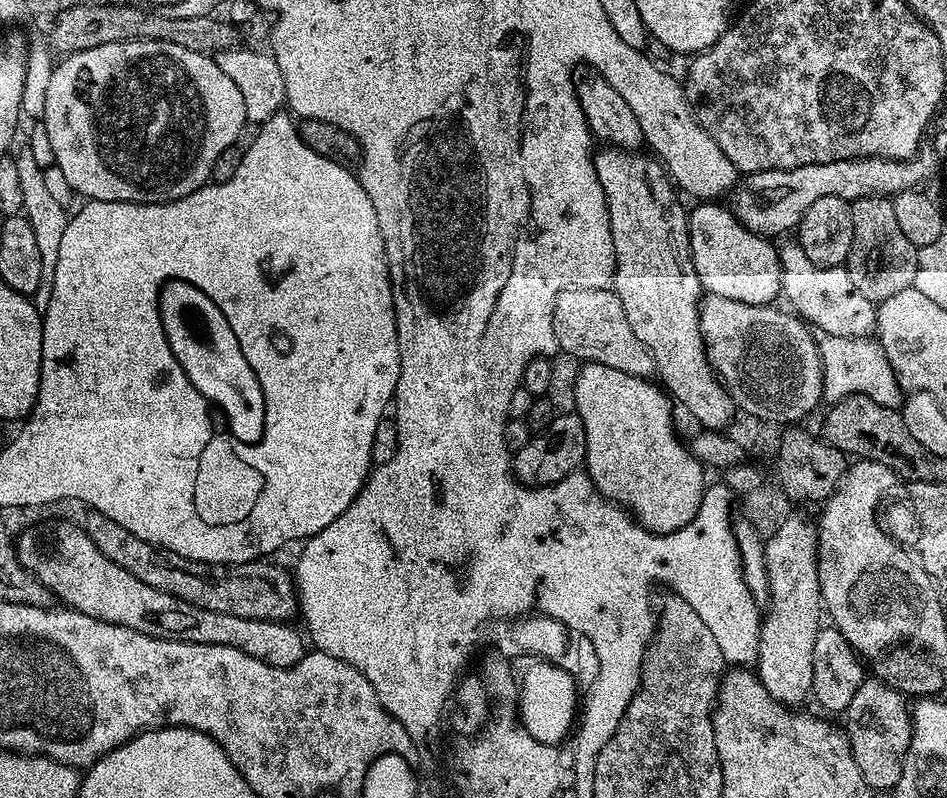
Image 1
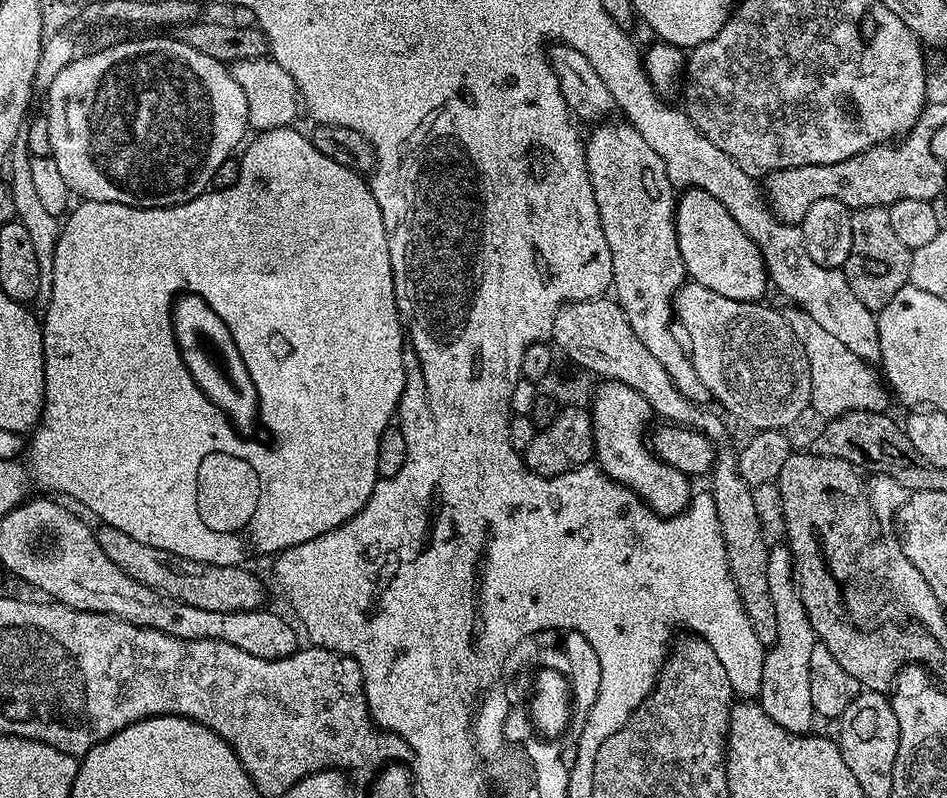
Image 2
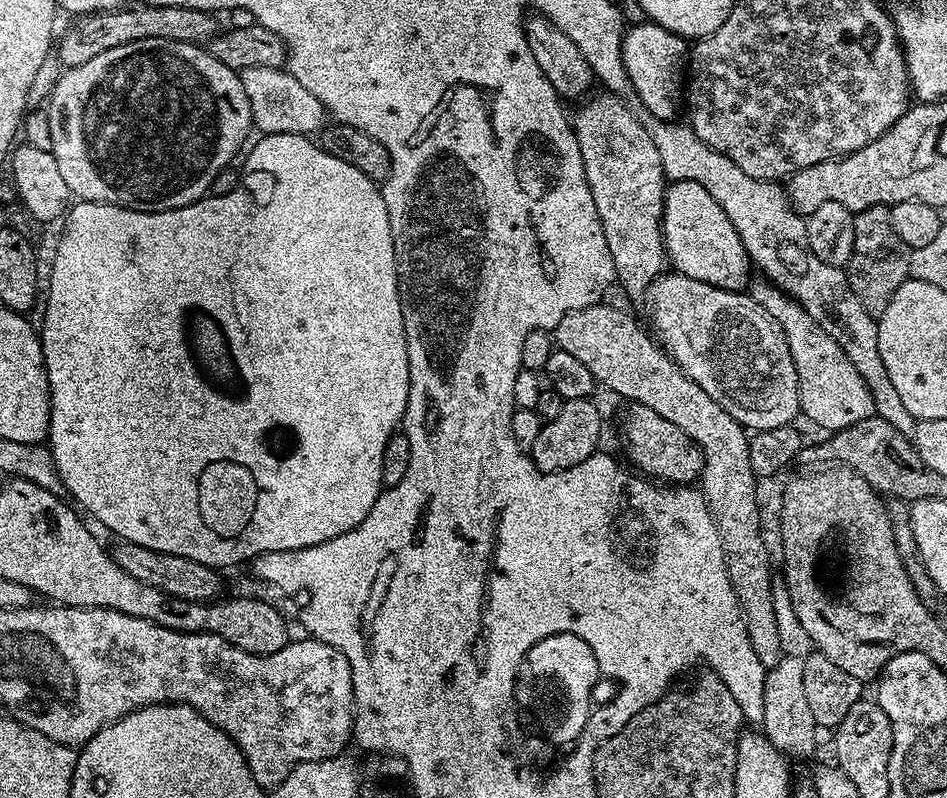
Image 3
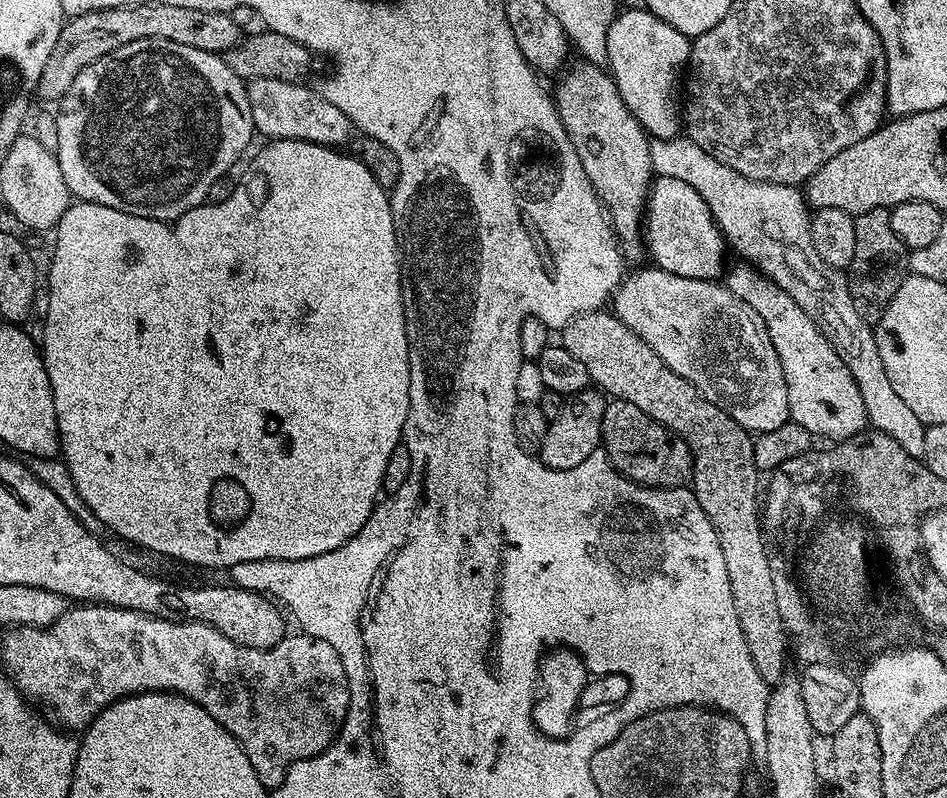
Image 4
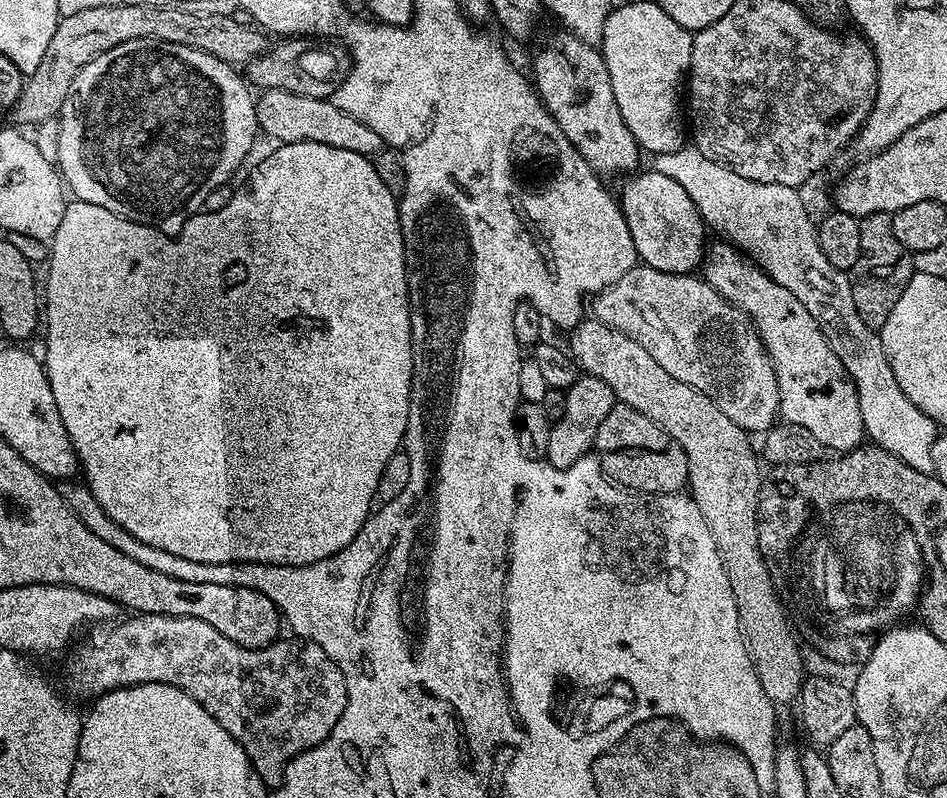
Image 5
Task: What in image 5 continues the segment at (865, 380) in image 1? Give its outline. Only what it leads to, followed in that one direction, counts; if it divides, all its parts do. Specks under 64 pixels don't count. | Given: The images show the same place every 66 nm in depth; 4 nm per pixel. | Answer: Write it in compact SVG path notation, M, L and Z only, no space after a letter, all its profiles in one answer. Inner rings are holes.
M727 242L716 243L720 244L707 249L706 259L702 264L702 279L714 290L718 290L722 298L729 300L735 308L742 309L746 315L752 317L752 324L762 338L778 378L779 419L785 424L803 426L805 430L810 430L810 434L814 434L814 438L818 438L818 442L822 442L825 449L833 453L843 454L852 448L859 448L865 443L866 433L862 422L862 410L858 410L856 387L846 366L842 366L838 354L822 334L818 322L810 318L810 310L806 310L806 306L802 306L802 302L798 302L798 298L794 298L794 294L790 294L786 286L778 286L778 282L767 276L741 249L734 248Z

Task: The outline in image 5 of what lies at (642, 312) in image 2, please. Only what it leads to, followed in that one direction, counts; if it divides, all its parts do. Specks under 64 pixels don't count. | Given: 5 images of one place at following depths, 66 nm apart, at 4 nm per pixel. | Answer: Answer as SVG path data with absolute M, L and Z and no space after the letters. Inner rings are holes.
M567 30L559 31L545 38L532 60L530 76L540 101L591 171L593 168L600 176L621 177L635 173L641 167L642 149L622 122L601 49Z

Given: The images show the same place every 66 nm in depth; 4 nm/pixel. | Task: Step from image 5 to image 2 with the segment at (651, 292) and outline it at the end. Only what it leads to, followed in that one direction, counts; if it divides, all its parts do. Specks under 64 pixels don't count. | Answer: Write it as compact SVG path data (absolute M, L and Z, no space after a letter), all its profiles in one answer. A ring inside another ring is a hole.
M691 282L681 284L674 293L675 319L679 327L680 324L684 327L683 335L686 337L687 351L709 397L713 401L716 399L721 404L719 407L729 417L732 415L745 420L750 426L749 429L788 430L804 411L806 413L809 411L812 402L810 370L804 348L800 345L794 330L790 330L783 311L775 312L766 305L764 302L722 298L722 294L714 294L714 290L706 290L706 286Z

